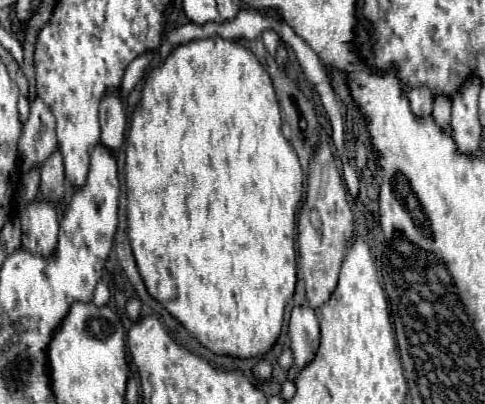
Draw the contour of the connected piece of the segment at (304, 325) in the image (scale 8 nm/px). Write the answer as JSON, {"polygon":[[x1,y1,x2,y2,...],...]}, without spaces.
{"polygon":[[306,305,294,307,290,315,290,323,288,323,288,335,292,341,290,349,294,355,294,363,298,369,304,369,312,361,320,343,316,311]]}

